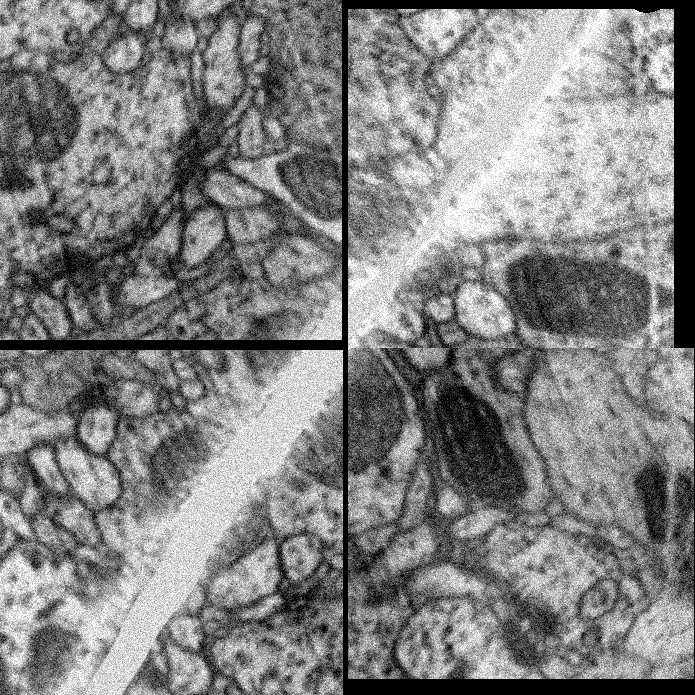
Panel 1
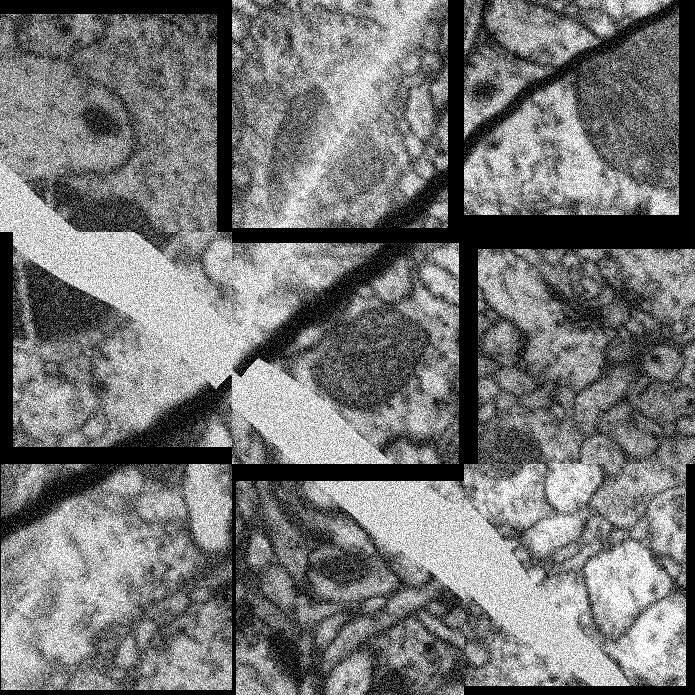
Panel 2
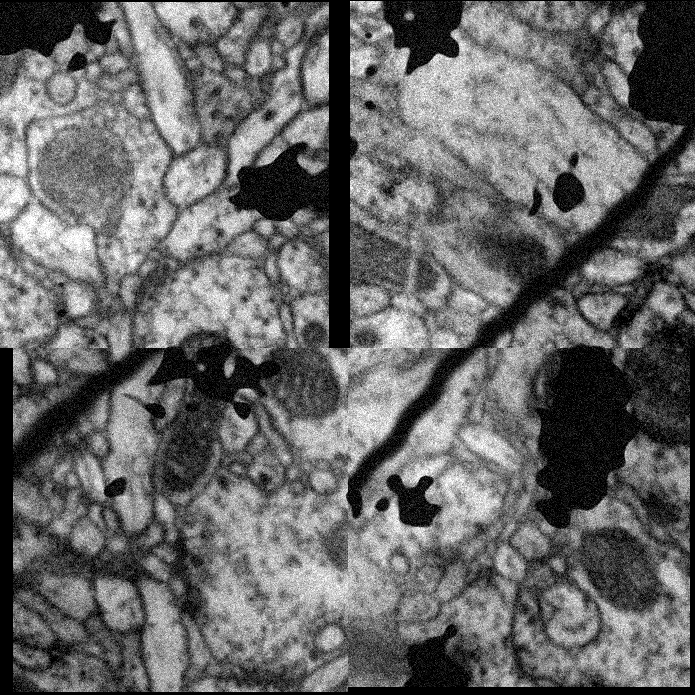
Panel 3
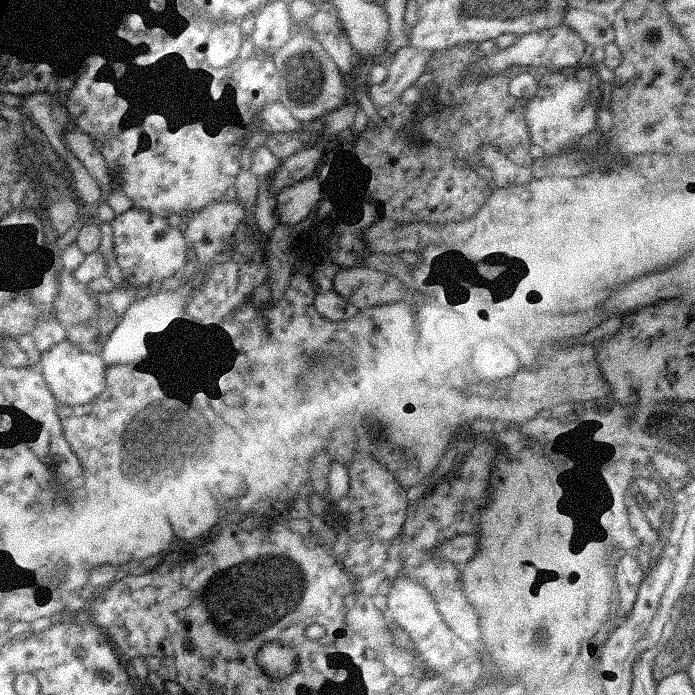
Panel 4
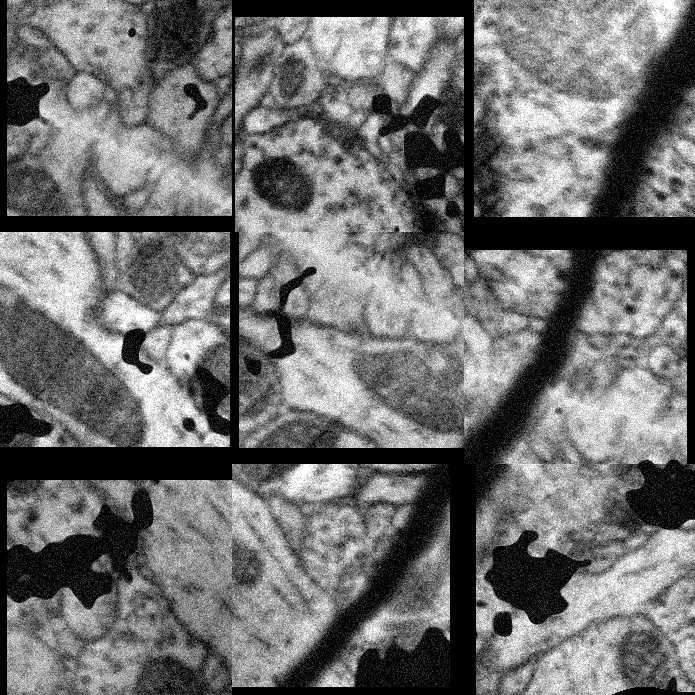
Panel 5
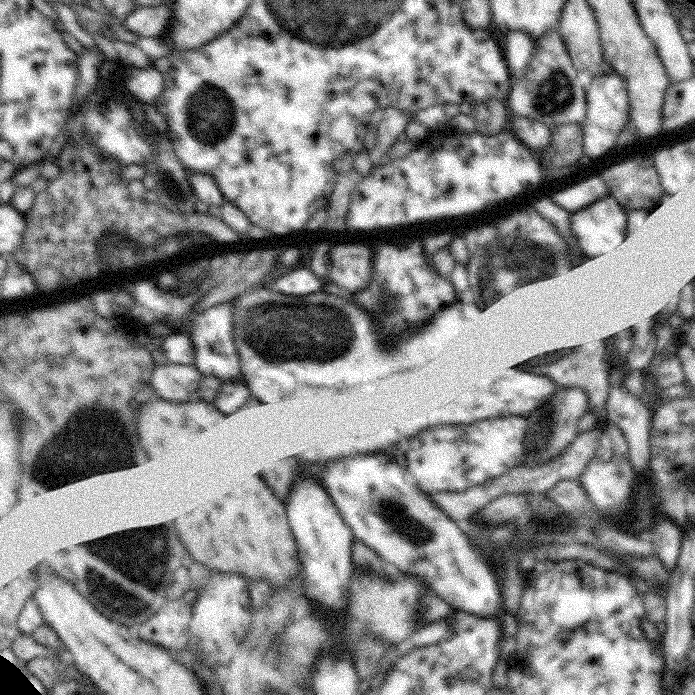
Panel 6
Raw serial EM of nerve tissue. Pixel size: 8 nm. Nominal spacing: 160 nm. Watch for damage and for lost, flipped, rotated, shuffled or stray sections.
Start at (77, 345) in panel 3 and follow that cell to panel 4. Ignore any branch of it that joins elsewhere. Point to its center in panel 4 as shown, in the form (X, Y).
(13, 607)

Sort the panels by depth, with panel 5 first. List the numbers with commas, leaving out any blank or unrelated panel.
5, 6, 2, 1, 3, 4

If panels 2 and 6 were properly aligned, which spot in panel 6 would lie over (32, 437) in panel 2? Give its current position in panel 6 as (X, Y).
(231, 668)

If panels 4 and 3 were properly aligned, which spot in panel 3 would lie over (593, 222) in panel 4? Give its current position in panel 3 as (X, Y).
(566, 136)

